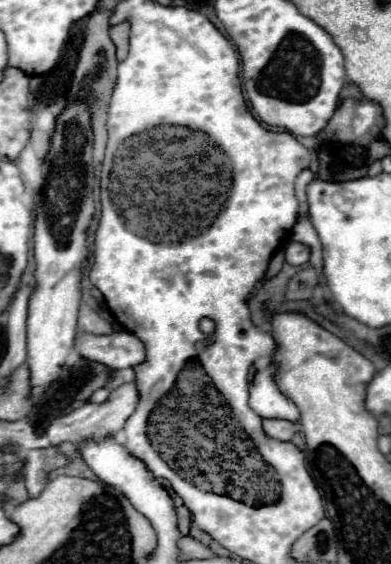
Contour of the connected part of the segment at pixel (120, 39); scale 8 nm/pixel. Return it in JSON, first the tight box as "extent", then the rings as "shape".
{"extent":[110,21,130,61],"shape":[[[122,21],[110,29],[110,37],[116,43],[116,57],[118,61],[126,59],[128,55],[128,41],[130,41],[130,21]]]}

